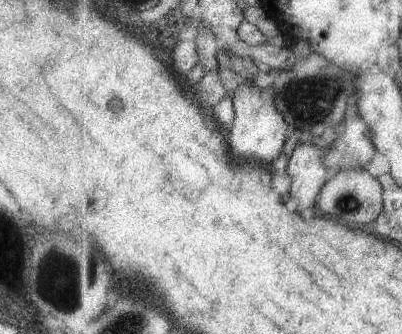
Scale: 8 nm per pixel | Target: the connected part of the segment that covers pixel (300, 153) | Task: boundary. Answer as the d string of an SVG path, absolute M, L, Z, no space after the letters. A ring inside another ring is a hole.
M314 145L297 146L289 160L287 173L292 177L290 195L299 202L298 211L302 207L316 207L324 187L329 183L330 169L324 164L326 149Z

